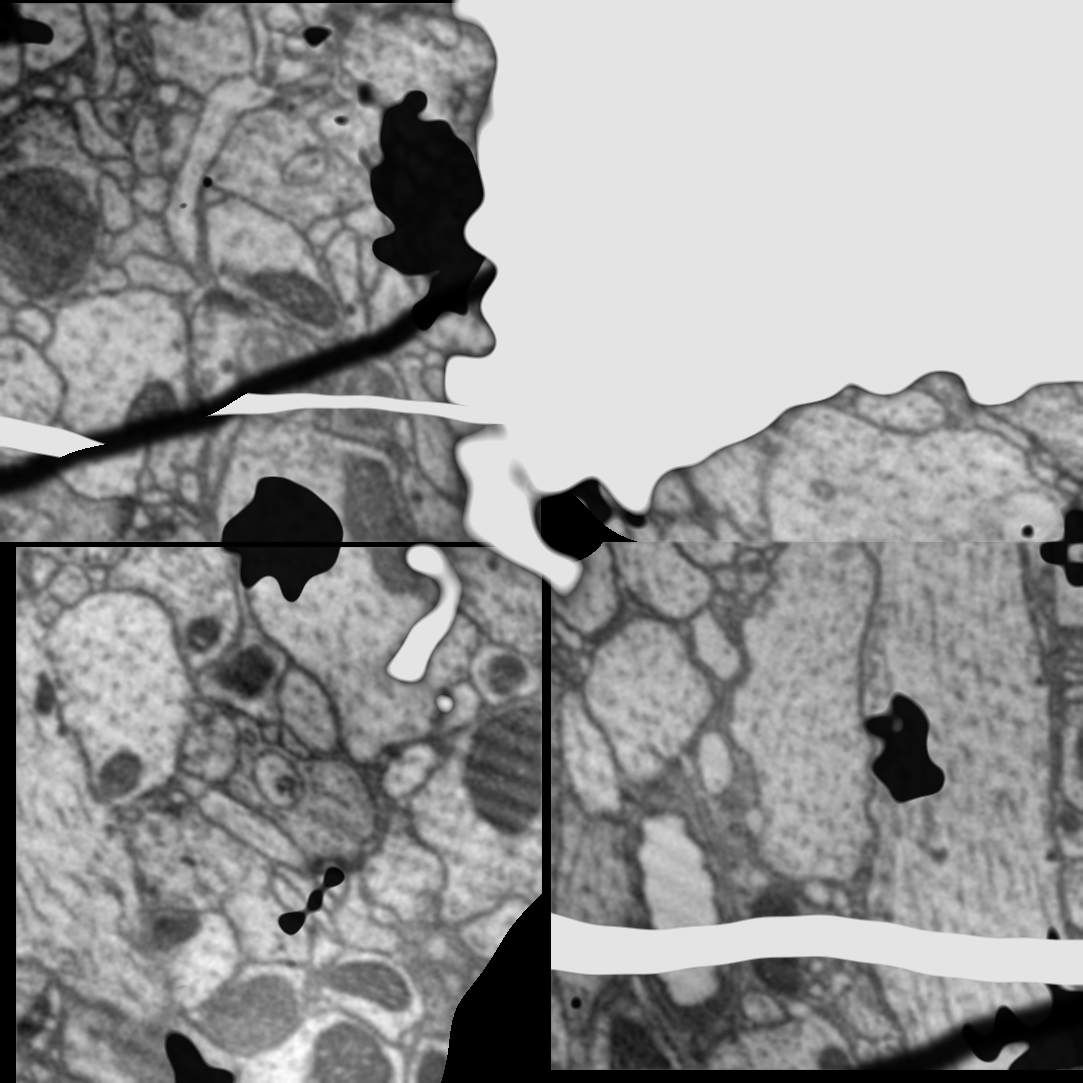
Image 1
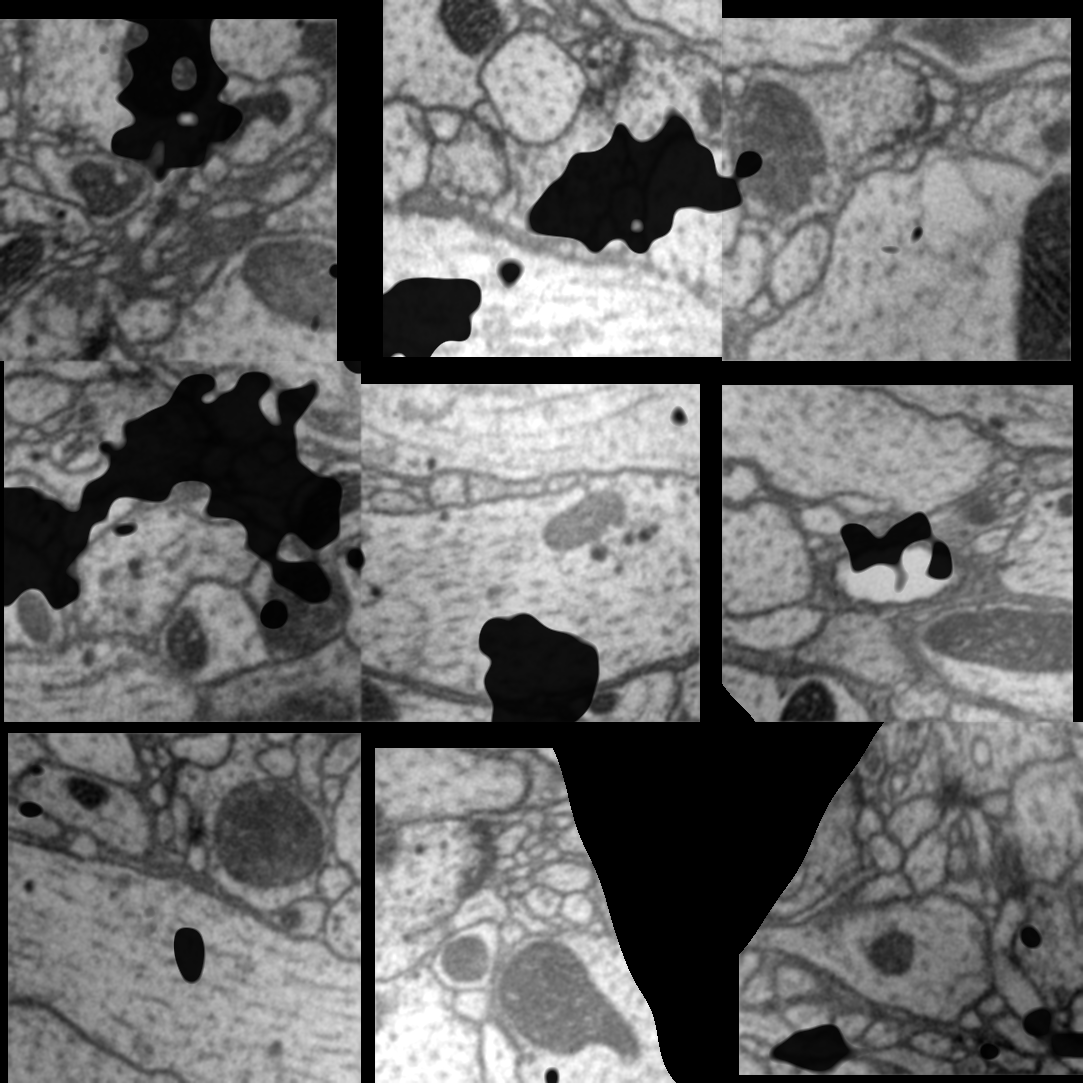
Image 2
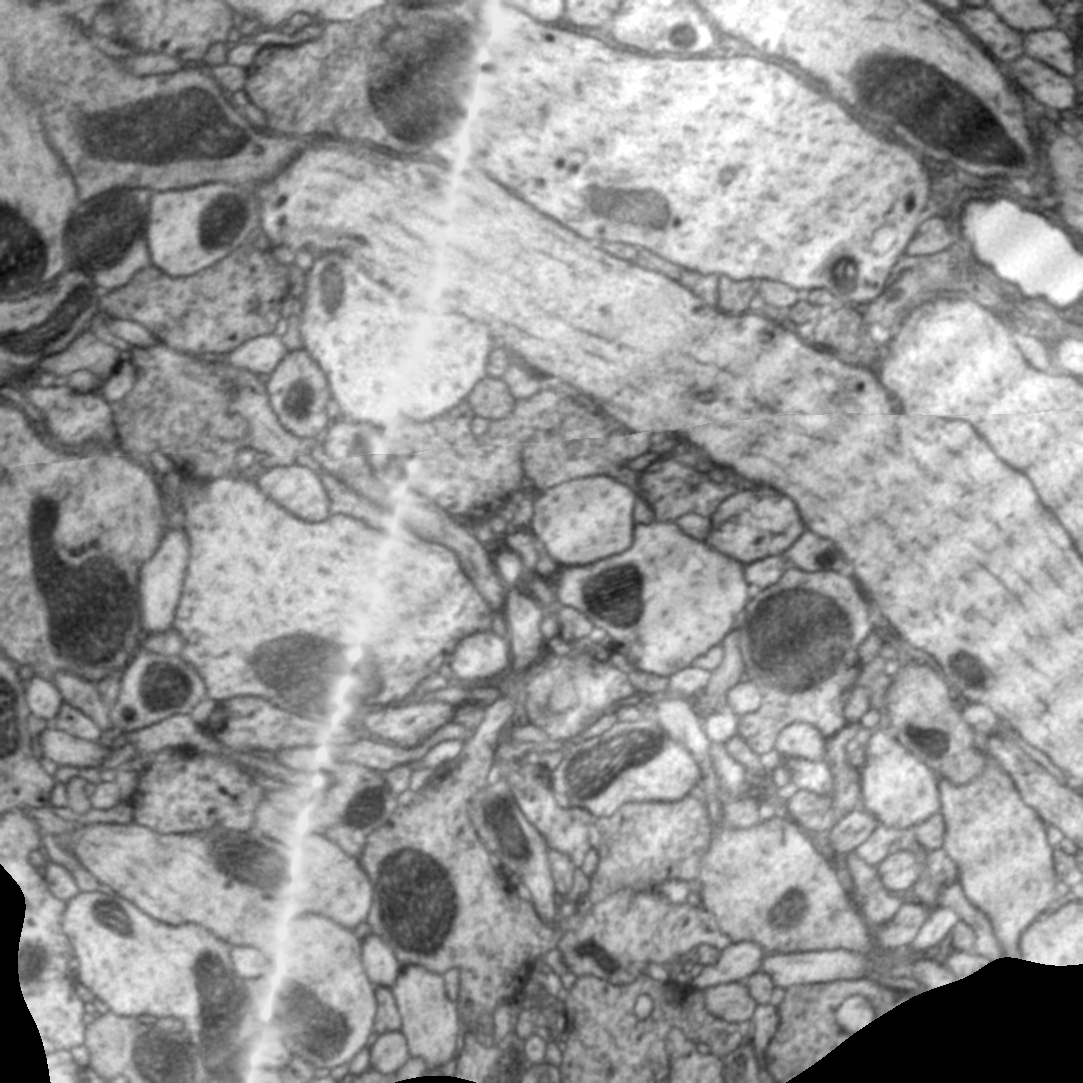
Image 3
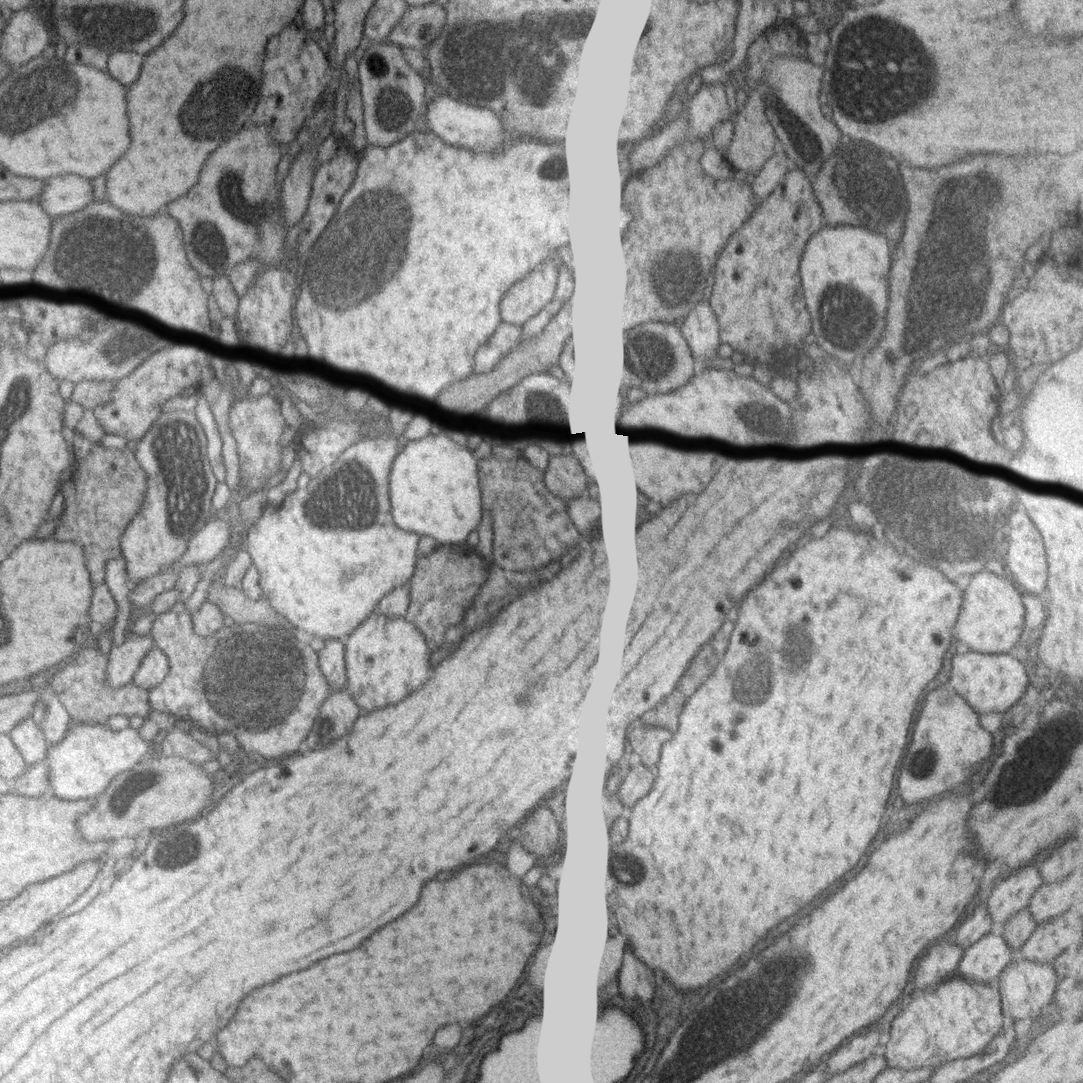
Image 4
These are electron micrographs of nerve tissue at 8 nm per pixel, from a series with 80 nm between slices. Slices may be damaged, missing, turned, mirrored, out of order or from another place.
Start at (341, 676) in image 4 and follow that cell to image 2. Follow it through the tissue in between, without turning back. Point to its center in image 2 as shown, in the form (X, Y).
(333, 882)

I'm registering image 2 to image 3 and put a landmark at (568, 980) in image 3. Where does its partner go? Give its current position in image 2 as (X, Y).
(1070, 734)

